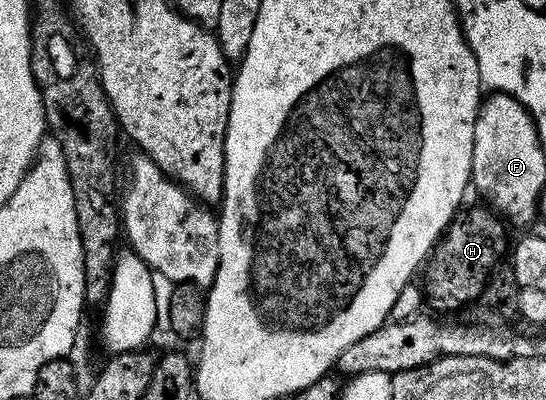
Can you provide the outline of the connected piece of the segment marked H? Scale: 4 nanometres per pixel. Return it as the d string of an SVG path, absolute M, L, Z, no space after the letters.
M462 208L441 234L427 265L429 274L423 282L424 300L428 307L430 305L441 313L449 313L452 309L461 309L479 300L486 292L491 274L498 268L502 260L500 257L504 253L506 256L511 241L505 238L506 222L492 208L484 208Z

